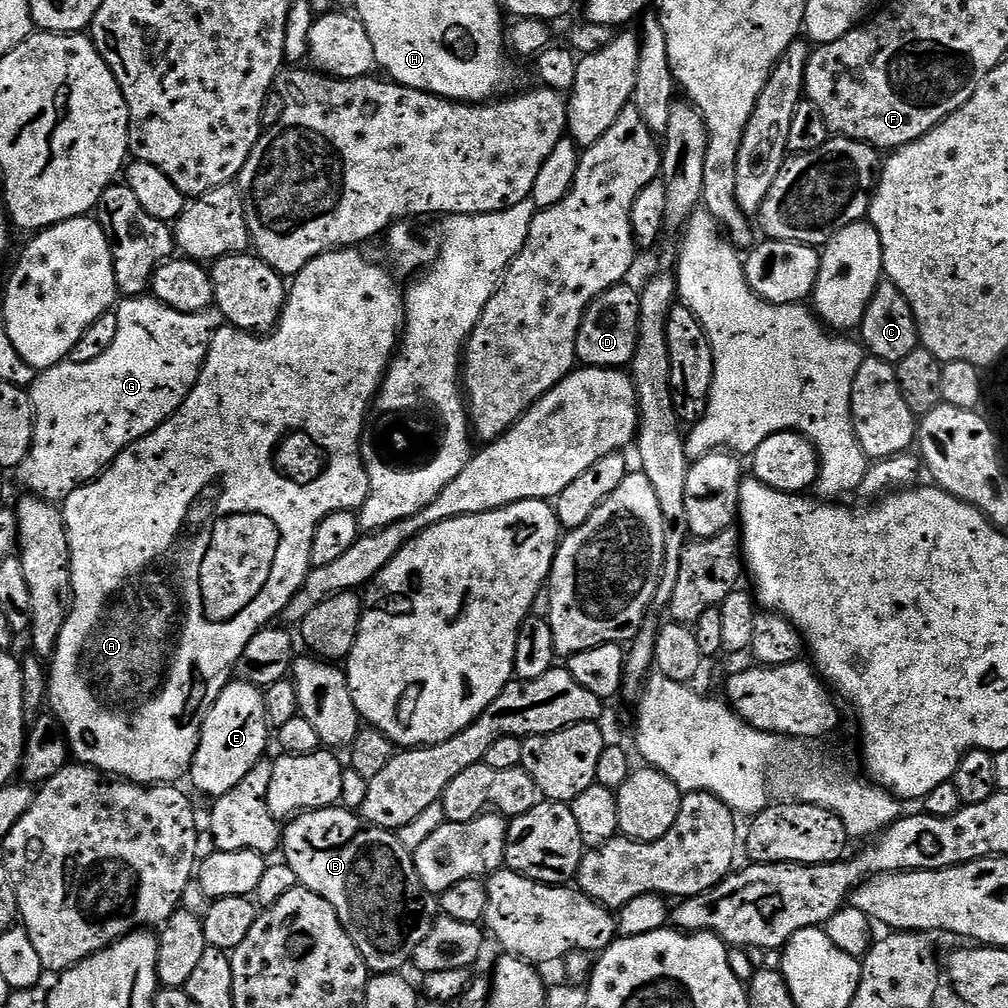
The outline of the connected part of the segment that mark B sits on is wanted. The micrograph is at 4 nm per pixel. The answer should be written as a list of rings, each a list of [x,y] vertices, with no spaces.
[[[343,806],[319,808],[293,816],[283,825],[283,852],[283,863],[294,870],[297,885],[326,898],[326,902],[334,906],[346,934],[350,934],[354,946],[358,946],[369,973],[399,973],[403,964],[411,961],[422,938],[430,934],[438,915],[437,897],[422,886],[413,853],[402,846],[395,831],[374,826]]]

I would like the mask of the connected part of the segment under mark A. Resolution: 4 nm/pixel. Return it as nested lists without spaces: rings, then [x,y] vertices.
[[[355,247],[342,248],[331,252],[323,252],[318,258],[314,258],[309,264],[295,276],[288,288],[288,300],[284,303],[284,309],[280,315],[280,321],[276,323],[275,328],[267,334],[257,334],[255,332],[243,332],[241,328],[225,326],[217,330],[214,338],[210,342],[210,350],[206,354],[206,362],[200,371],[198,382],[194,390],[186,398],[186,402],[180,409],[173,414],[169,420],[162,422],[150,434],[146,434],[138,442],[128,445],[124,451],[111,466],[104,469],[97,479],[84,484],[78,490],[74,490],[69,496],[65,496],[62,501],[62,511],[66,530],[68,531],[68,545],[72,559],[70,567],[72,569],[72,608],[68,611],[66,626],[62,628],[62,634],[58,636],[58,646],[56,653],[50,657],[50,671],[48,672],[48,704],[50,705],[51,715],[56,716],[62,722],[64,733],[68,739],[68,747],[71,755],[79,763],[89,764],[91,768],[96,768],[100,772],[106,772],[110,776],[115,776],[121,780],[133,780],[136,784],[176,784],[180,779],[189,775],[192,767],[192,759],[196,753],[196,747],[200,741],[200,731],[202,722],[206,714],[214,706],[218,694],[233,679],[234,669],[238,658],[242,658],[242,650],[263,628],[269,627],[272,620],[281,615],[284,607],[292,601],[294,594],[299,588],[304,587],[304,579],[312,571],[312,543],[314,534],[322,522],[335,512],[356,512],[368,497],[368,471],[364,469],[364,461],[360,459],[361,436],[364,433],[366,421],[369,417],[370,409],[380,390],[380,383],[384,381],[384,376],[388,372],[388,367],[392,364],[392,358],[398,351],[398,345],[402,339],[404,331],[404,297],[402,288],[396,285],[396,280],[380,264],[375,264],[372,260],[367,260],[363,256],[363,251]]]

